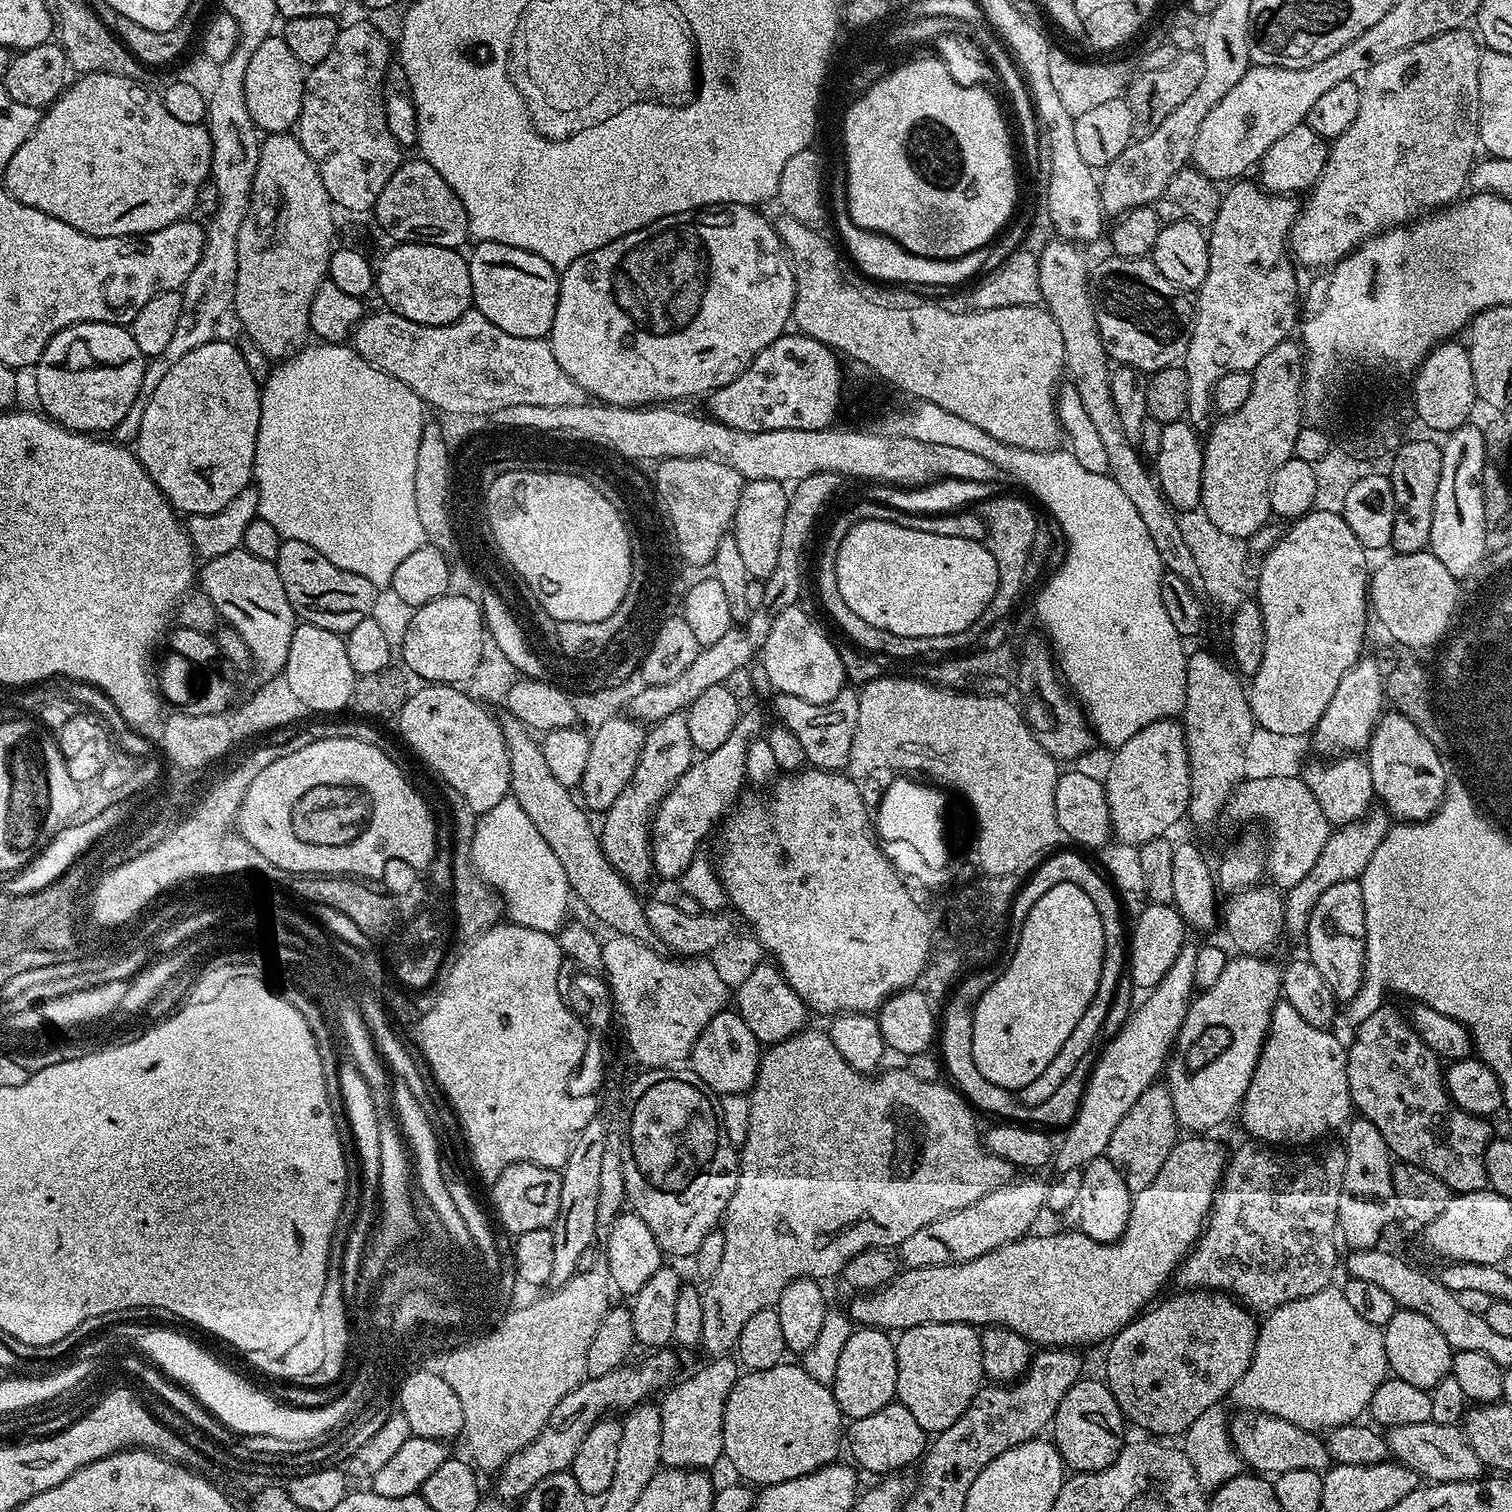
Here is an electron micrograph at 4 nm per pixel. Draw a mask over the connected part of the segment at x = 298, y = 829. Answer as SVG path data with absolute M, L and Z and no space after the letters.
M322 737L320 739L309 739L308 744L288 752L285 756L270 759L268 772L256 780L251 793L246 794L246 802L242 805L244 813L244 832L252 836L255 848L260 850L265 865L273 864L284 872L300 872L296 874L331 874L340 878L347 874L352 878L368 878L364 876L380 876L384 867L391 860L401 860L412 868L427 869L436 857L438 847L438 831L436 832L436 820L428 809L426 801L420 797L420 792L404 777L404 772L387 756L388 752L378 746L372 746L367 742L360 742L358 738L348 737Z

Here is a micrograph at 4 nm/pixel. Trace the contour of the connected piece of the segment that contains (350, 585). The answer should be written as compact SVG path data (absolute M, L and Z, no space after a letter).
M281 539L278 558L274 563L278 578L282 578L282 590L286 590L290 606L303 623L347 634L358 626L358 622L369 619L375 613L372 611L376 608L378 595L376 585L362 578L362 574L334 566L326 554L318 554L318 550L314 550L314 546L306 546L306 542Z

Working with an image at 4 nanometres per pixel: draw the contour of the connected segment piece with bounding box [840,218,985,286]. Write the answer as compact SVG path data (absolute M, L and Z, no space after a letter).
M847 218L841 220L840 236L844 239L845 245L843 244L843 247L846 252L846 247L848 247L849 253L847 252L847 255L850 257L851 263L865 277L871 278L876 282L883 282L888 286L960 284L963 280L969 279L968 281L971 281L985 267L985 265L983 266L985 255L983 251L971 252L953 260L931 260L925 256L907 252L898 242L894 242L889 236L884 236L881 232L871 232L865 228L860 228L855 222Z

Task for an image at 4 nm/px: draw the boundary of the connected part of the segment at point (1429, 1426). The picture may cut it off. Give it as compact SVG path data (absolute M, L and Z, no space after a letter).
M1431 1420L1417 1424L1398 1424L1386 1432L1386 1448L1393 1461L1413 1468L1425 1481L1438 1484L1479 1480L1482 1465L1465 1434L1457 1426L1442 1426Z

